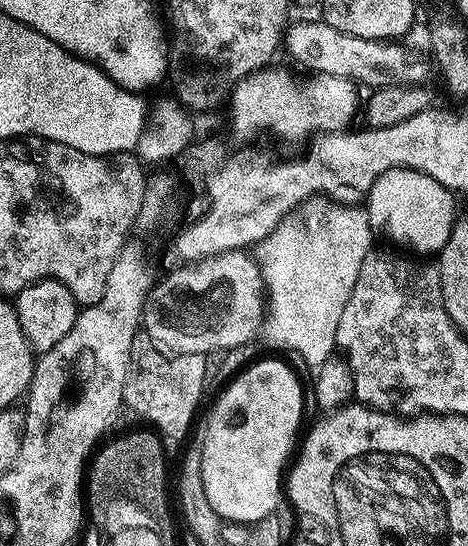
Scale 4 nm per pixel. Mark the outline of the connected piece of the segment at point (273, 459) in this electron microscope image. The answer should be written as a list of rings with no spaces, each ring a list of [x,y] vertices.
[[[258,359],[247,365],[213,398],[214,406],[206,417],[206,434],[203,435],[200,446],[200,483],[204,487],[204,495],[208,495],[208,503],[212,503],[214,510],[225,521],[249,523],[269,517],[275,512],[278,496],[281,493],[283,496],[284,493],[284,470],[291,460],[292,450],[299,436],[298,424],[302,421],[302,385],[298,382],[297,375],[284,362],[262,360]]]

